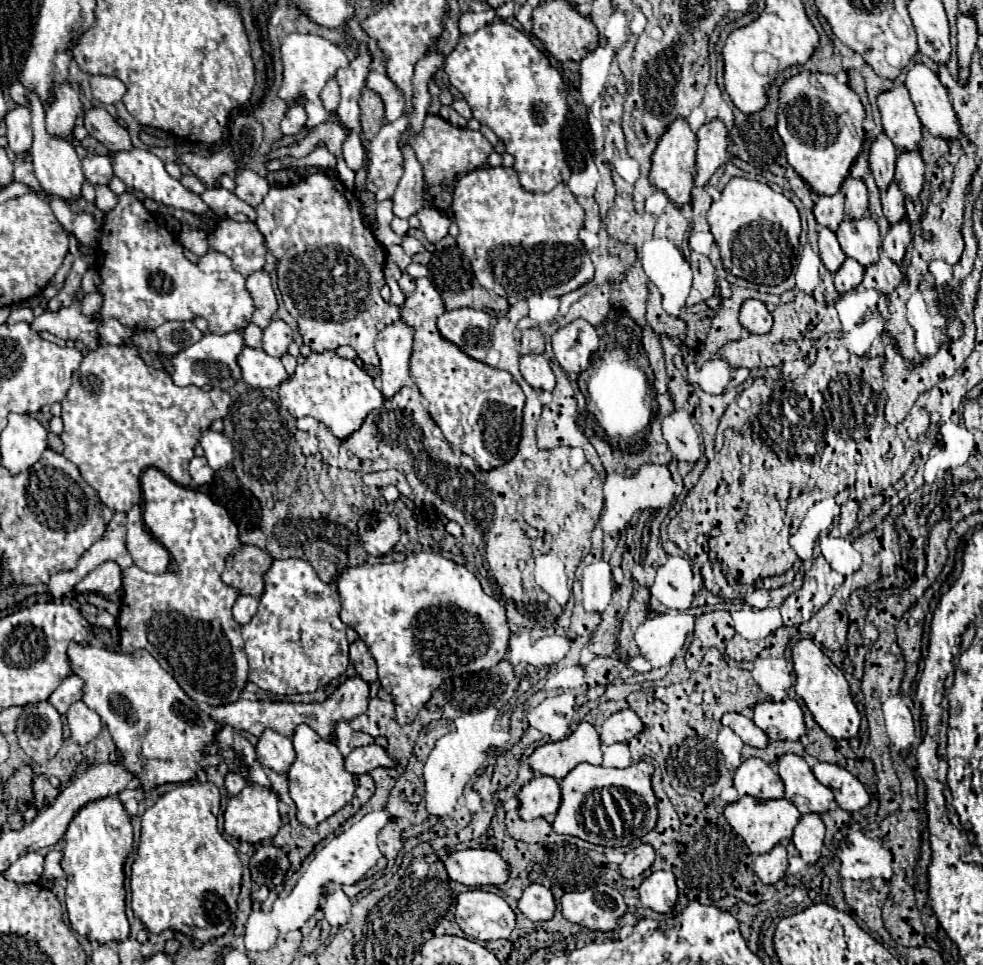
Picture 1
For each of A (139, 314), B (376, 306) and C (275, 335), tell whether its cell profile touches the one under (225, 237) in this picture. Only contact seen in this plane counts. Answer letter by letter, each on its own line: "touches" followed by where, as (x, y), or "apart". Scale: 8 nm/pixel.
A: touches (231, 261)
B: touches (263, 235)
C: apart

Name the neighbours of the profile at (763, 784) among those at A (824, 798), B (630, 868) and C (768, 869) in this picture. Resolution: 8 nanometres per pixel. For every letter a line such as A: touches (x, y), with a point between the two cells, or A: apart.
A: touches (781, 781)
B: apart
C: apart

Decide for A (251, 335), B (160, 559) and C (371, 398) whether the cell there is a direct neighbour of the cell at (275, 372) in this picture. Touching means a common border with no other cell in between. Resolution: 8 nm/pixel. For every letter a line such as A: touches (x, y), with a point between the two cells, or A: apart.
A: touches (253, 347)
B: apart
C: touches (282, 381)

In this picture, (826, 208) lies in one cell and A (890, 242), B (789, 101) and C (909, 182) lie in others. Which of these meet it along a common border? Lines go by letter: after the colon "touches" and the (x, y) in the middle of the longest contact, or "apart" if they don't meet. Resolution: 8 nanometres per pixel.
A: apart
B: touches (831, 194)
C: apart

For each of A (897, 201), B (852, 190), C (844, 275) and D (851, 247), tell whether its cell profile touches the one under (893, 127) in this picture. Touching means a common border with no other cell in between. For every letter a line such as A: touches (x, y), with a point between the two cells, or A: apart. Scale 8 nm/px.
A: apart
B: apart
C: apart
D: apart

